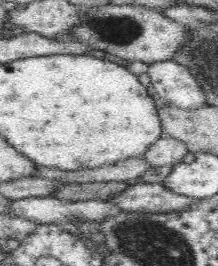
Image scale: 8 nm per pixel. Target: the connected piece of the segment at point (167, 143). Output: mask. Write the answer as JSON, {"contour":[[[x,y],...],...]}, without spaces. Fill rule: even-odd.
{"contour":[[[162,136],[152,144],[151,148],[143,155],[152,166],[171,166],[180,164],[185,157],[191,154],[186,141],[170,136]]]}

